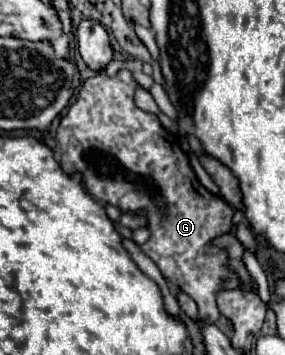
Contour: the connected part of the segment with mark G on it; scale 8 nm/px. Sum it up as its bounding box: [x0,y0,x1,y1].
[57,20,239,322]

